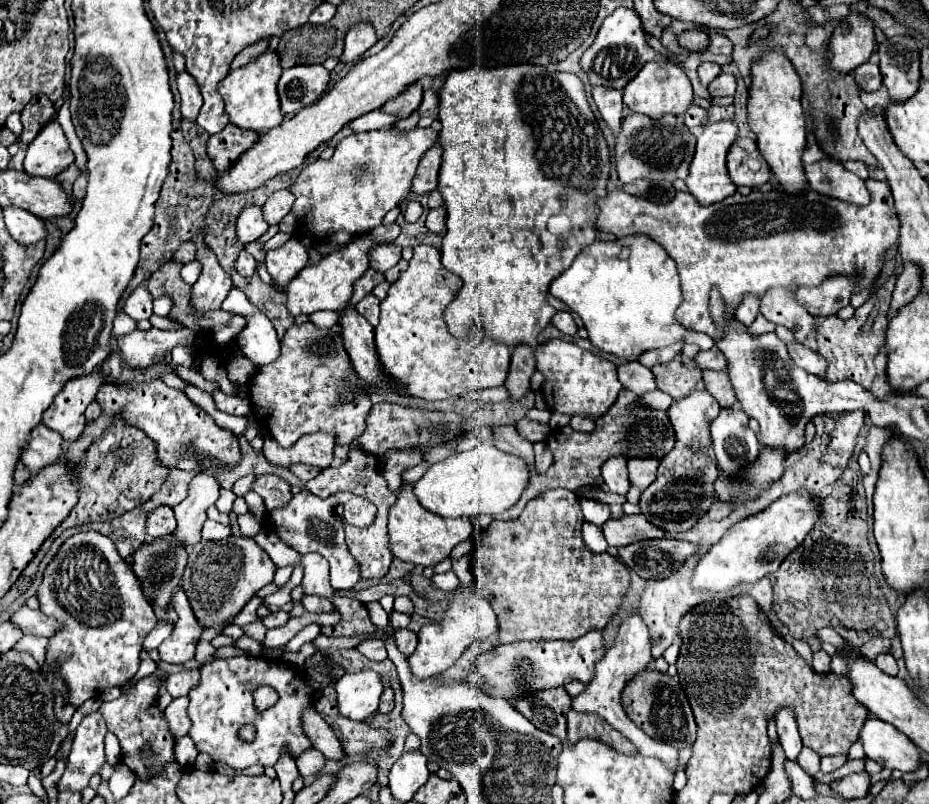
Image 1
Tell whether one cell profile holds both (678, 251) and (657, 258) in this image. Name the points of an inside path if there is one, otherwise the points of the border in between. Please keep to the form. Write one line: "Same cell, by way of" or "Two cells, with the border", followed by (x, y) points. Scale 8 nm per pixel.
Two cells, with the border (624, 238), (629, 235), (643, 234), (660, 244), (666, 251), (666, 254), (676, 263), (680, 277), (681, 292)

